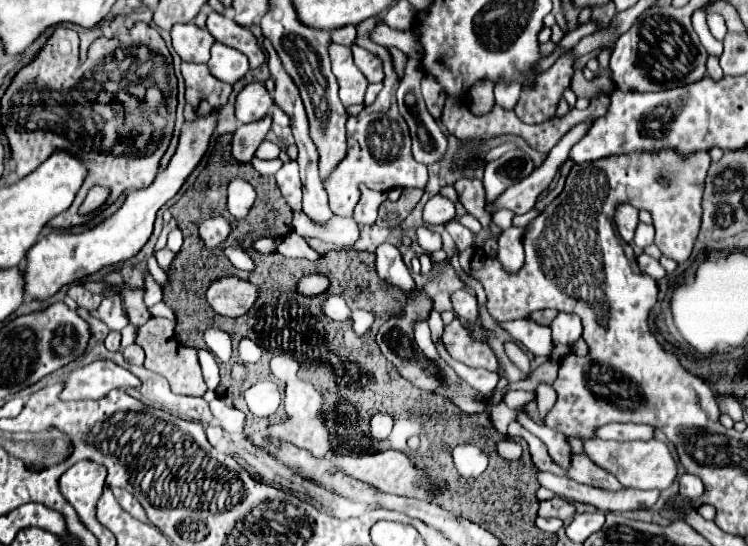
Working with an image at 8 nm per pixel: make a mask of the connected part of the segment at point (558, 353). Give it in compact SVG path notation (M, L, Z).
M558 313L558 317L552 321L552 341L554 341L554 353L552 361L560 361L570 353L570 343L574 343L582 335L582 323L580 317L574 313Z

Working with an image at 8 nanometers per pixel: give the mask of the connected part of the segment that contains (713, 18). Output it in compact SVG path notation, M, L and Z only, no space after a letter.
M718 13L709 14L708 27L710 27L710 33L712 33L718 41L724 39L727 28L726 25L724 25L724 17L722 17L722 15L718 15Z

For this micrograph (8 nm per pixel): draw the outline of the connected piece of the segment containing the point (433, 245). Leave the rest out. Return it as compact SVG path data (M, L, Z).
M426 227L418 229L418 243L420 243L420 247L424 247L430 253L434 253L434 251L438 251L442 247L440 235L434 233L434 231L430 231L430 229L426 229Z

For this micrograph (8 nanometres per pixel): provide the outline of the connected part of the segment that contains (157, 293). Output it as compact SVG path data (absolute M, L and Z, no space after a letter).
M150 273L146 275L146 285L144 285L144 289L146 289L144 301L146 301L146 305L148 305L148 307L152 307L152 305L156 305L156 303L160 303L160 301L162 301L162 289L156 285L156 281L152 279L152 275L150 275Z

